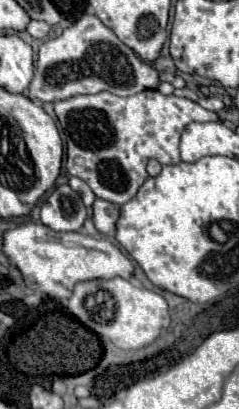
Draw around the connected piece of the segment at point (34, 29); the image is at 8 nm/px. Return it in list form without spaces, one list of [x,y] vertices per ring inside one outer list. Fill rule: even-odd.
[[[31,21],[27,27],[29,35],[33,35],[35,39],[45,39],[51,33],[51,27],[45,21]]]

